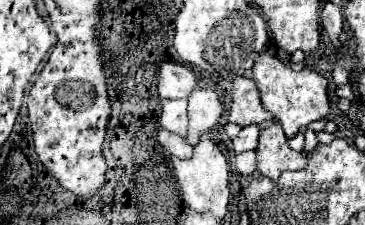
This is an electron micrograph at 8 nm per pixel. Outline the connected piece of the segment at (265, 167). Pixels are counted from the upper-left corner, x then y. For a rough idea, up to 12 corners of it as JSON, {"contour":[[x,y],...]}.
{"contour":[[280,125],[260,131],[256,149],[262,177],[306,167]]}

